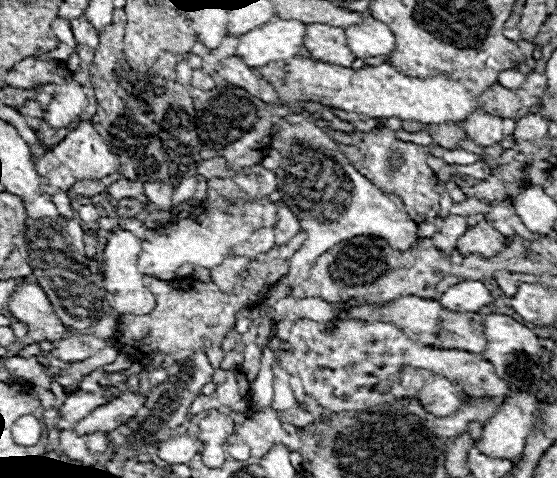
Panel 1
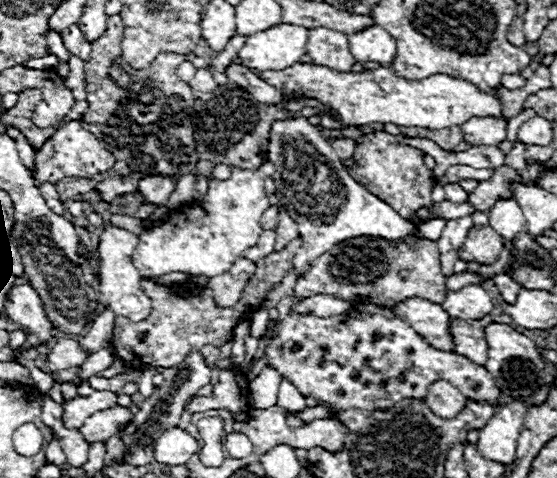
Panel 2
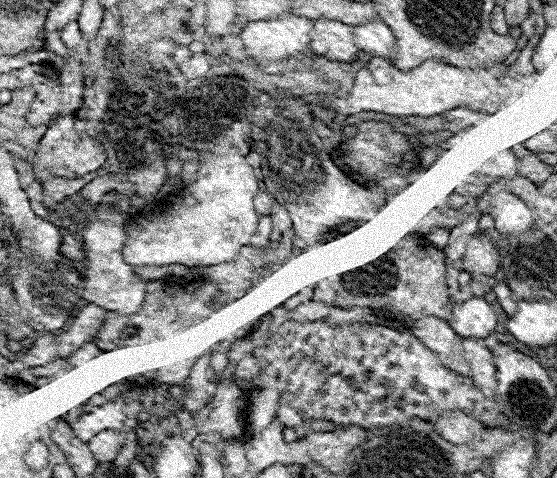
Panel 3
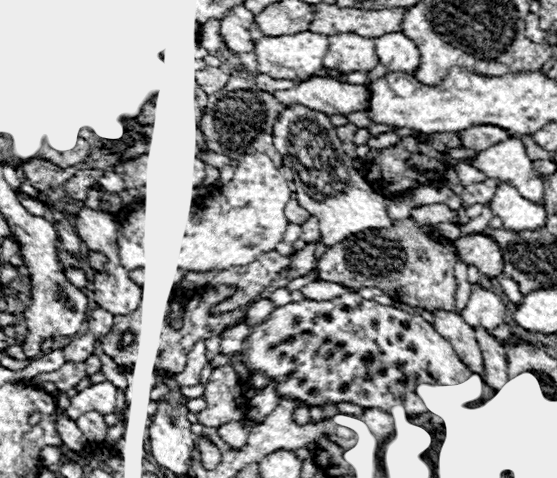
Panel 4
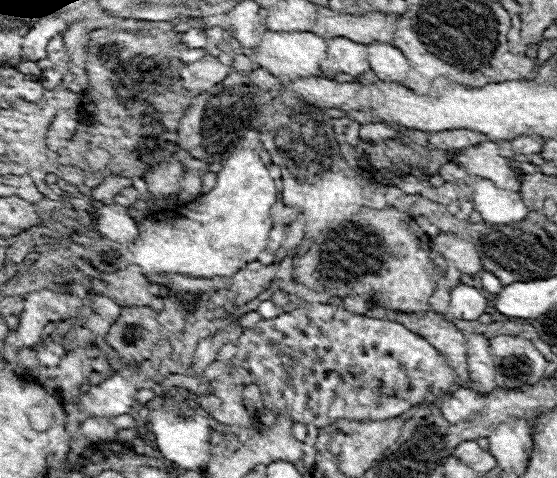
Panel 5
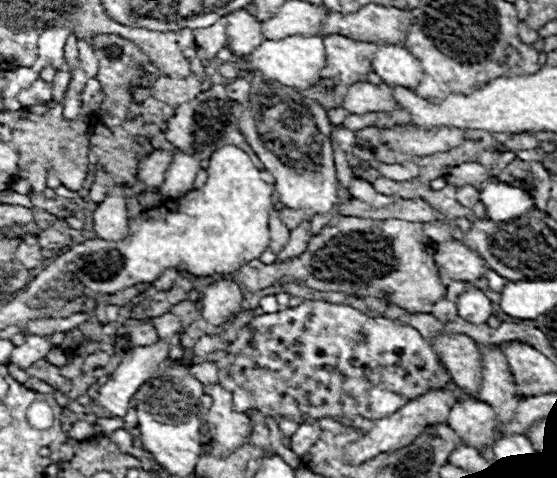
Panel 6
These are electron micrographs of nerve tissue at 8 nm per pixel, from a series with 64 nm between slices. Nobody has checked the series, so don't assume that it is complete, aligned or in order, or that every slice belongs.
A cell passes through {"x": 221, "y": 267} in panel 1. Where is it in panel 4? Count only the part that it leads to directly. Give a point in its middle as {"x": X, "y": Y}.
{"x": 251, "y": 279}

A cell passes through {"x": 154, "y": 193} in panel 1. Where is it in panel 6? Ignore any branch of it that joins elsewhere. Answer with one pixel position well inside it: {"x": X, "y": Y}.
{"x": 151, "y": 169}

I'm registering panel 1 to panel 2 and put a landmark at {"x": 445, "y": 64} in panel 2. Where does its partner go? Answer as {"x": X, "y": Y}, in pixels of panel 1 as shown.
{"x": 444, "y": 60}

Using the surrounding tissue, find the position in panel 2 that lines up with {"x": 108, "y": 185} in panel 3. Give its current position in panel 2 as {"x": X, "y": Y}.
{"x": 119, "y": 187}

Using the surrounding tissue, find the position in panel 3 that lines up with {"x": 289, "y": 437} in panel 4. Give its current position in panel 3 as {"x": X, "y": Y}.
{"x": 279, "y": 455}

